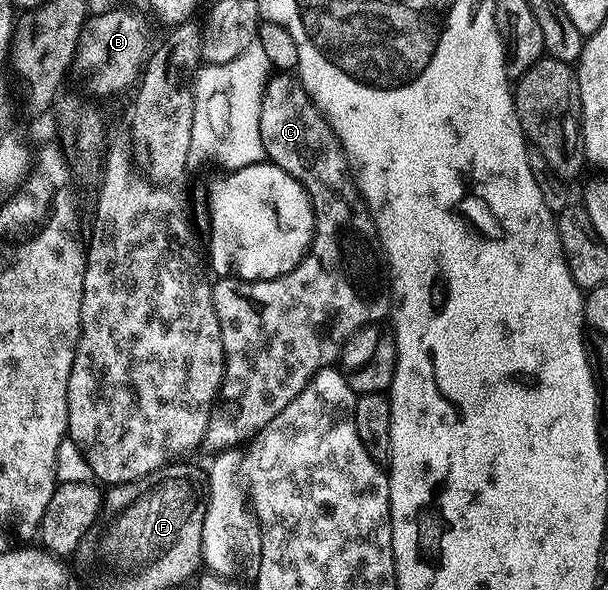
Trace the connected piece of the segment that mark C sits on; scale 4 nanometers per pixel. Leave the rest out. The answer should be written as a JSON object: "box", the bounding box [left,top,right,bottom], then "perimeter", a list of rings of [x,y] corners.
{"box":[204,73,392,453],"perimeter":[[[274,73],[267,78],[266,86],[262,88],[262,104],[260,105],[260,141],[264,143],[264,149],[266,150],[266,159],[269,162],[276,164],[280,169],[284,169],[284,173],[288,173],[293,179],[295,179],[298,184],[306,190],[307,194],[310,195],[310,204],[314,207],[314,240],[310,243],[310,249],[307,251],[306,256],[303,257],[301,261],[296,265],[296,269],[292,269],[288,273],[284,273],[280,277],[276,277],[275,279],[256,279],[256,280],[248,280],[248,279],[239,279],[237,277],[222,277],[217,280],[213,284],[214,292],[212,293],[212,301],[214,302],[214,308],[216,309],[216,317],[220,321],[220,337],[222,338],[222,344],[224,345],[224,357],[226,358],[226,371],[222,375],[222,390],[218,393],[218,398],[214,404],[214,408],[210,411],[210,420],[208,421],[208,429],[206,430],[206,441],[204,444],[205,450],[210,450],[210,453],[217,453],[220,451],[226,451],[229,449],[237,448],[240,442],[243,443],[246,440],[249,440],[251,436],[257,434],[259,429],[264,425],[268,425],[268,421],[272,421],[272,417],[276,417],[276,413],[280,413],[280,409],[284,409],[284,405],[288,405],[288,401],[292,401],[296,396],[302,392],[304,389],[304,385],[308,385],[308,381],[313,375],[315,375],[322,367],[333,367],[335,364],[341,360],[342,357],[342,346],[347,343],[348,340],[359,331],[361,327],[369,327],[371,325],[378,325],[383,322],[382,318],[389,316],[392,311],[392,284],[390,282],[390,269],[386,261],[386,254],[384,253],[384,249],[382,248],[382,242],[380,241],[380,237],[378,236],[378,230],[376,229],[376,225],[374,224],[374,218],[370,216],[370,210],[368,209],[368,205],[362,199],[362,194],[358,191],[358,187],[354,184],[353,178],[350,174],[350,162],[346,160],[346,155],[342,151],[342,146],[340,145],[340,141],[336,137],[336,133],[332,130],[332,128],[328,125],[328,121],[323,117],[320,113],[320,109],[315,105],[313,101],[310,99],[310,94],[304,89],[304,85],[302,84],[301,79],[295,77],[290,73]]]}

